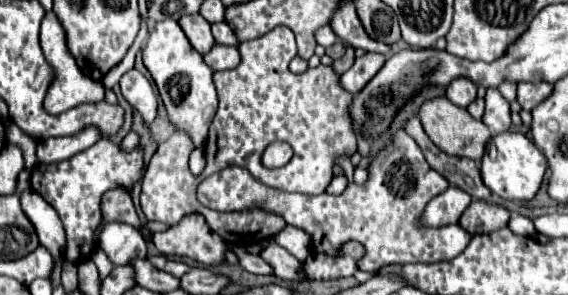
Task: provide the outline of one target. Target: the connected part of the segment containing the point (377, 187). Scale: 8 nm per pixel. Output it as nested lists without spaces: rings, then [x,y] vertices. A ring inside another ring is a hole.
[[[398,130],[392,138],[392,144],[382,148],[370,162],[366,184],[358,186],[350,182],[348,188],[338,196],[288,194],[264,186],[242,166],[228,166],[208,176],[198,186],[198,200],[204,206],[220,212],[260,208],[278,214],[286,220],[286,224],[296,226],[310,236],[314,254],[338,256],[346,242],[356,240],[366,248],[364,256],[358,260],[358,268],[364,272],[372,272],[394,262],[430,264],[438,260],[452,260],[468,246],[470,234],[464,232],[458,224],[428,228],[420,222],[426,204],[446,188],[448,182],[428,166],[414,138],[410,138],[404,130]]]

